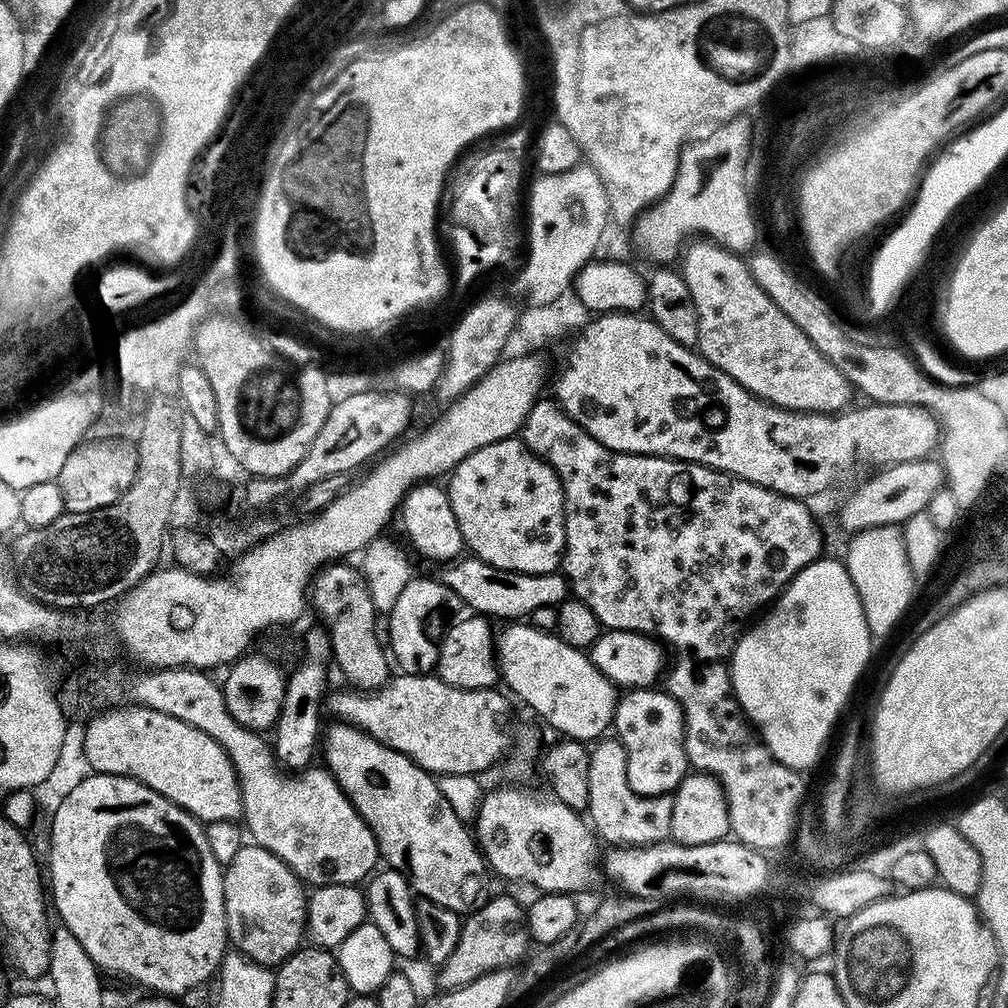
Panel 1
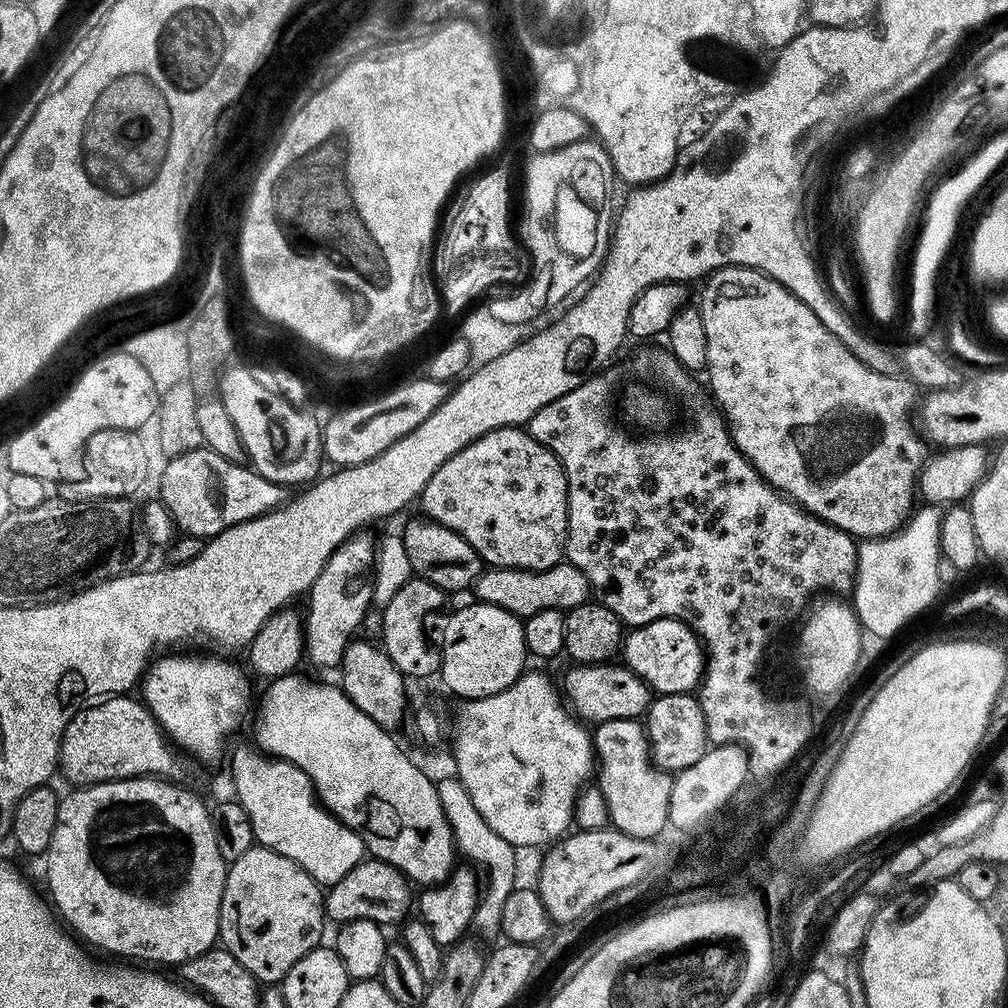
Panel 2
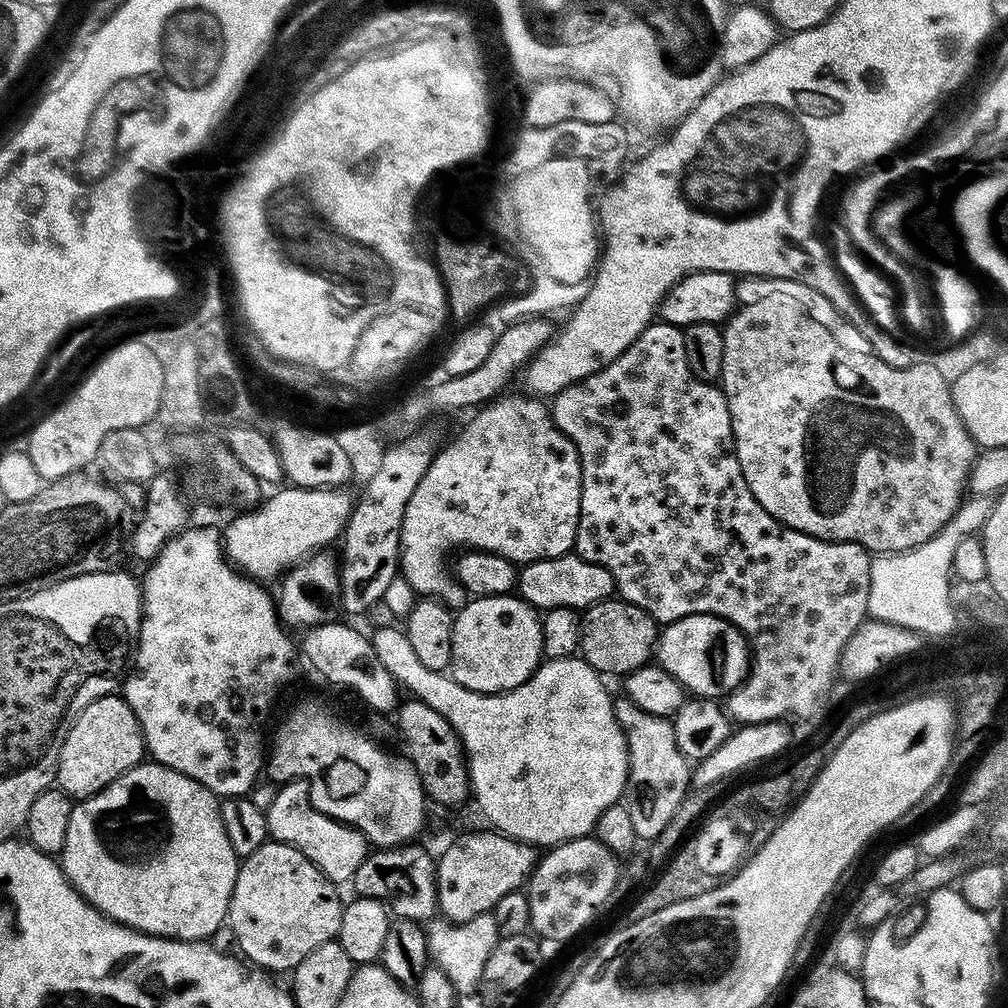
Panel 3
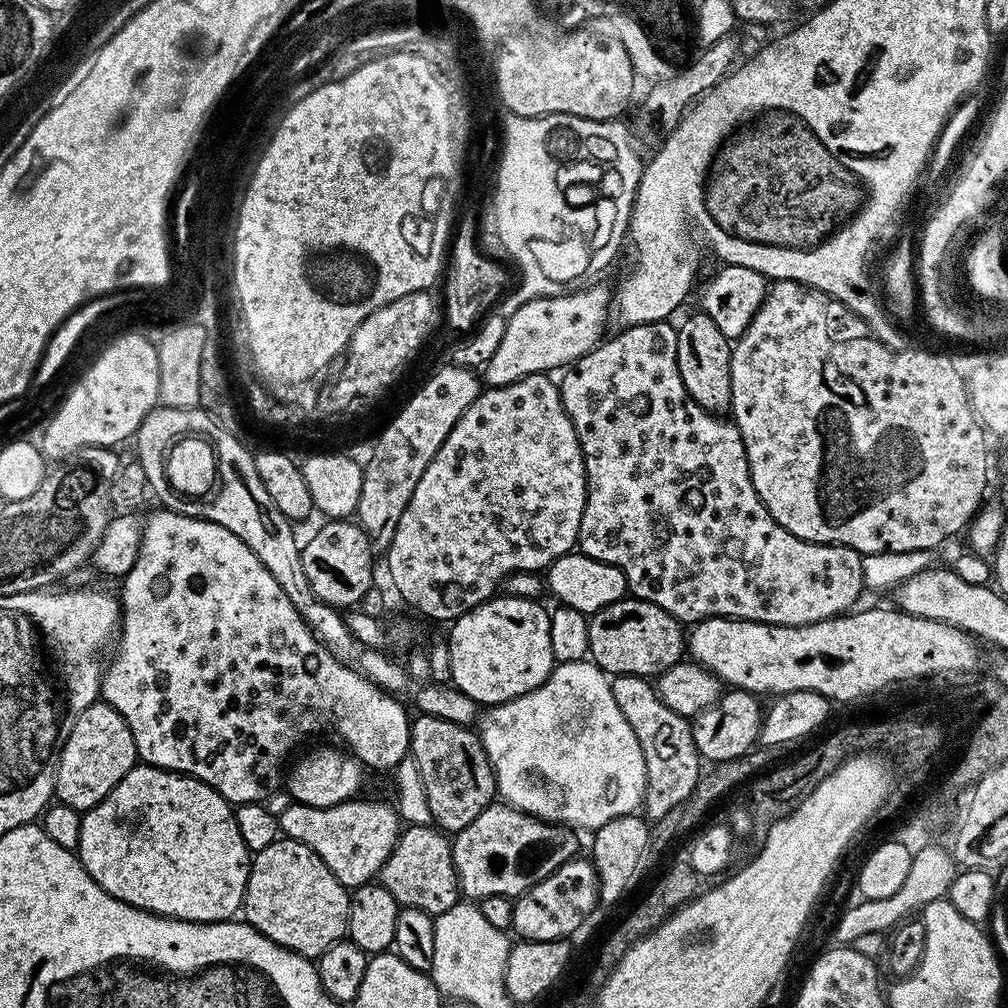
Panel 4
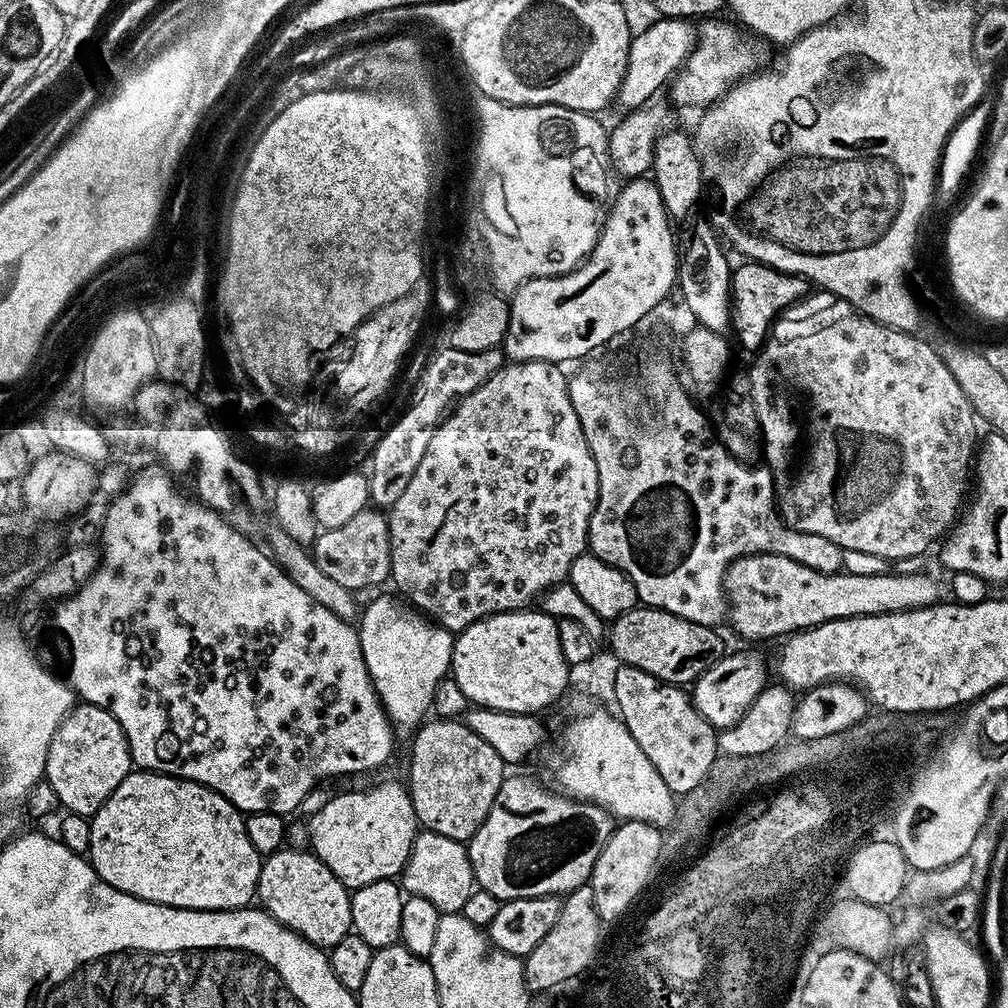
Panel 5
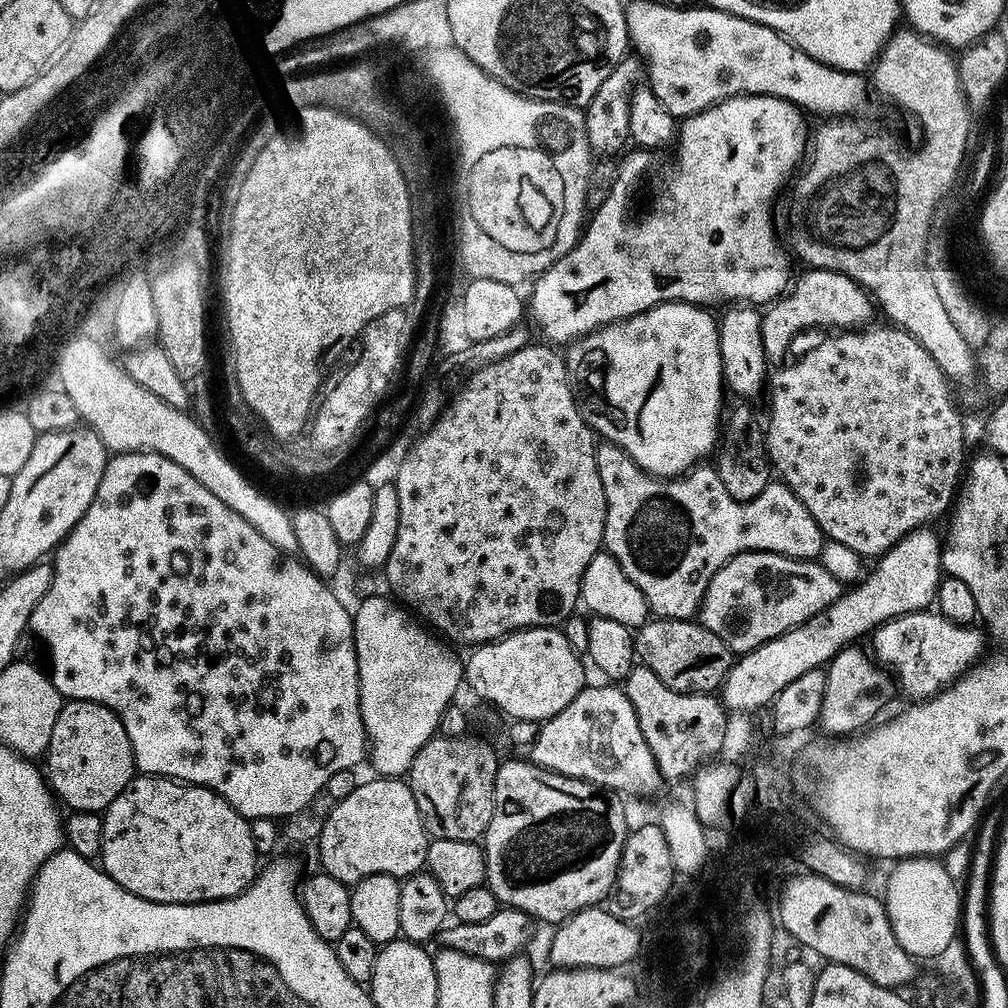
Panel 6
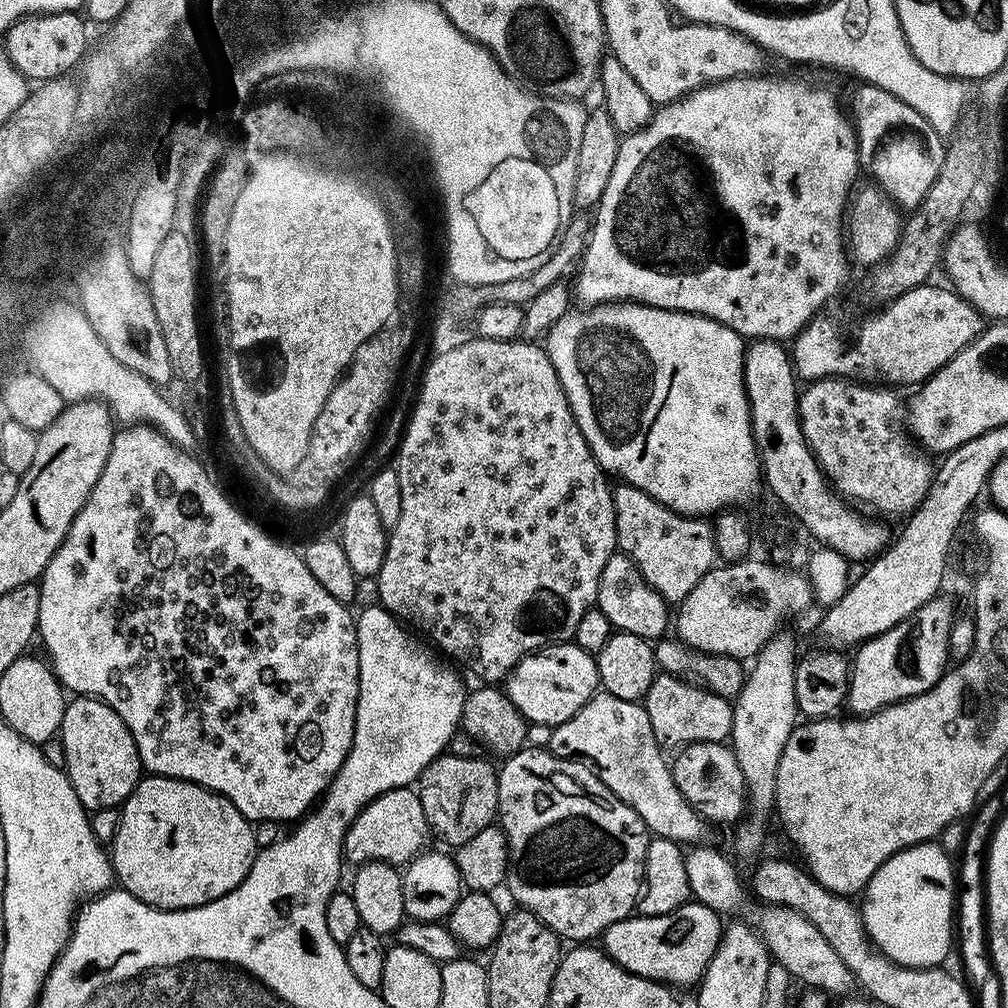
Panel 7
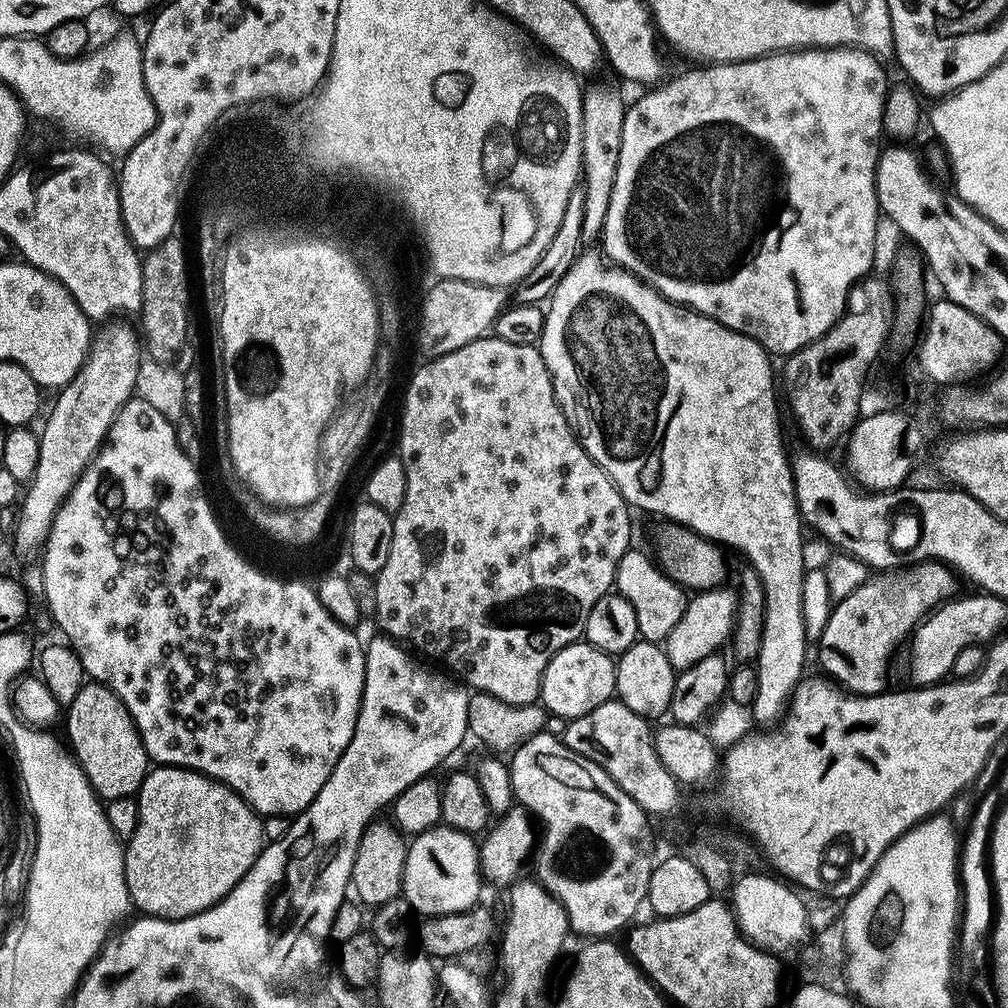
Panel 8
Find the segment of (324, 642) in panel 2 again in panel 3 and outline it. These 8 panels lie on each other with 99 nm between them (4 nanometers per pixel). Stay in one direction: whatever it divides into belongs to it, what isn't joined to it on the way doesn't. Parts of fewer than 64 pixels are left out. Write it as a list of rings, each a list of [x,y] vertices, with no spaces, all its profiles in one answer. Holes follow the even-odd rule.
[[[416,430],[409,433],[408,436],[400,442],[391,444],[385,449],[382,456],[382,463],[374,476],[365,481],[364,497],[359,498],[353,505],[351,515],[345,524],[340,543],[342,542],[342,554],[340,553],[340,594],[338,597],[339,605],[350,614],[363,615],[368,606],[374,602],[383,599],[383,596],[392,582],[399,573],[400,563],[400,528],[402,518],[405,516],[406,503],[410,500],[410,495],[414,494],[414,489],[422,476],[432,464],[432,459],[436,453],[436,445],[431,436],[424,430]]]

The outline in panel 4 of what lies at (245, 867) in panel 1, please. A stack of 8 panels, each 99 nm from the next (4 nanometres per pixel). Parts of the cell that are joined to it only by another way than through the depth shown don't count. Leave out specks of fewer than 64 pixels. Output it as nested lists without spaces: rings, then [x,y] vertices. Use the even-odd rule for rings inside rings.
[[[277,838],[273,844],[266,846],[266,850],[251,857],[242,916],[247,923],[278,946],[297,952],[299,956],[318,958],[327,948],[345,939],[348,931],[349,899],[349,889],[338,882],[338,878],[334,878],[330,866],[326,866],[326,862],[322,862],[322,858],[318,858],[318,854],[310,850],[310,846],[297,840]]]

